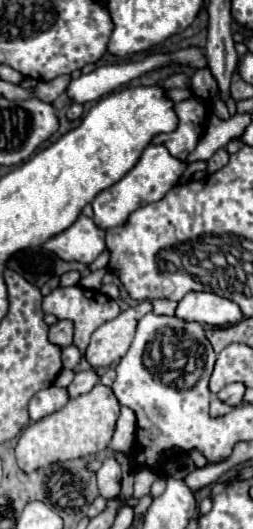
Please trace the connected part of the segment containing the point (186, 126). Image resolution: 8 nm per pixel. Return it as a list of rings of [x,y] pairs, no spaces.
[[[189,98],[185,102],[175,104],[175,112],[179,116],[179,126],[171,134],[159,134],[153,138],[153,144],[161,144],[169,150],[171,156],[185,160],[197,146],[201,132],[207,122],[207,104],[201,98]]]

